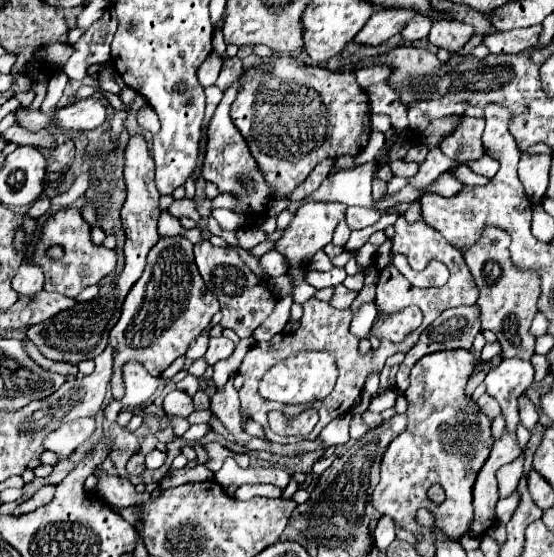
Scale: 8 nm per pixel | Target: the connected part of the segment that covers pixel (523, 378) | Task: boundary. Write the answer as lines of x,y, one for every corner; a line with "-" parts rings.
505,358
483,380
487,394
493,396
503,410
507,432
517,430
517,424
519,424
517,398
527,390
527,386
531,386
533,376
535,376
535,368
531,361

